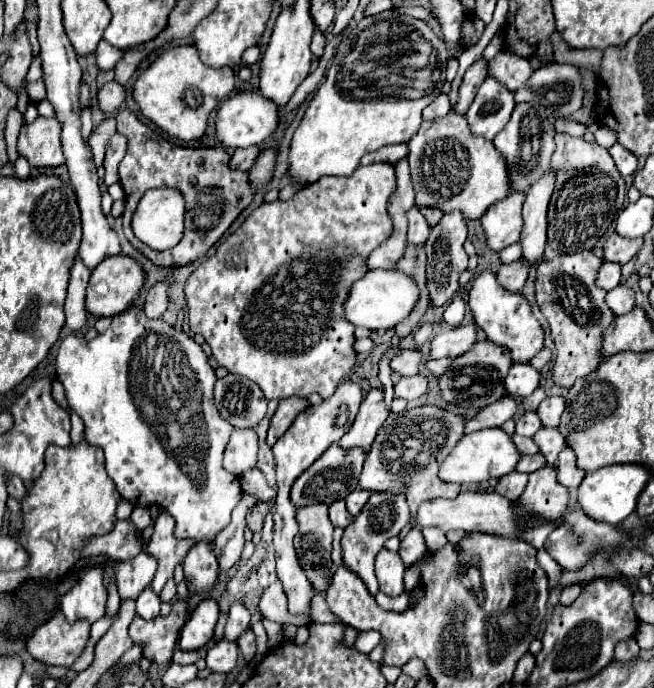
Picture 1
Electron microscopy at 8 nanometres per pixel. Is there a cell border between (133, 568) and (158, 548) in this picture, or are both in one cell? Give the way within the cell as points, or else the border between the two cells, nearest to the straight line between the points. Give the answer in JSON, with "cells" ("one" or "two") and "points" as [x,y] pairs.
{"cells":"two","points":[[144,551],[148,553],[148,555],[154,557],[158,564],[156,574],[154,575],[154,578],[152,579],[149,588]]}

